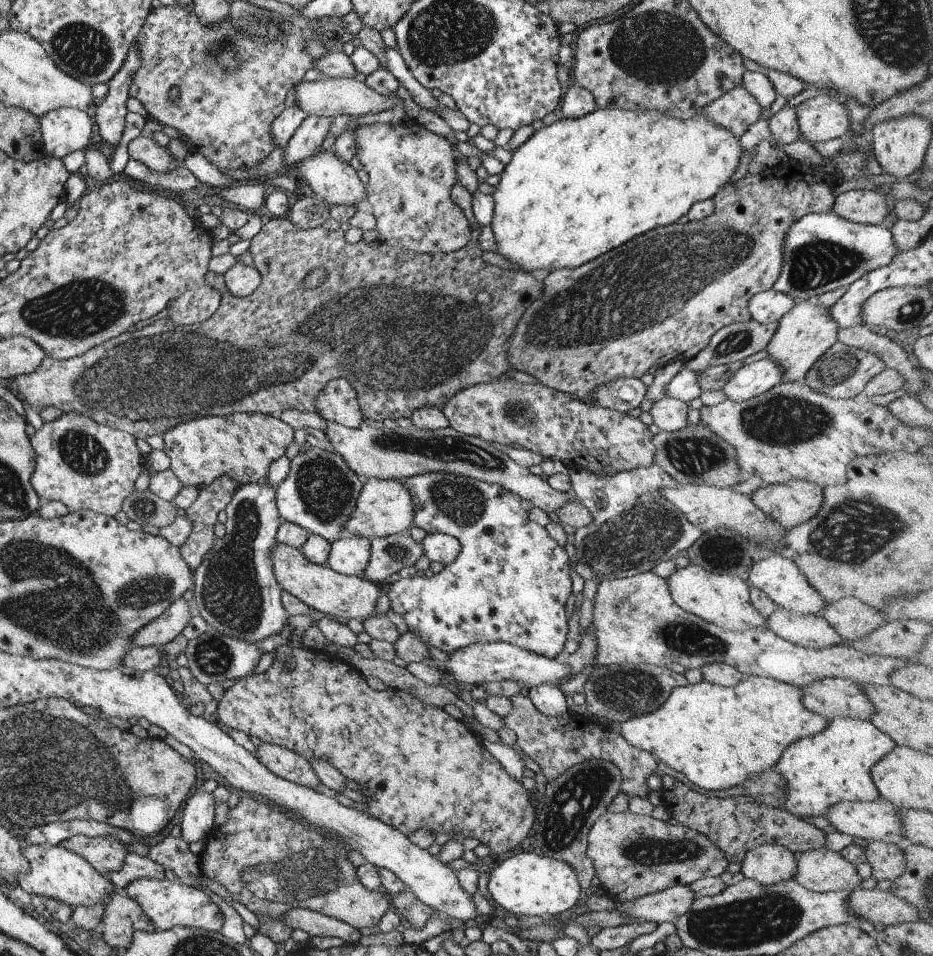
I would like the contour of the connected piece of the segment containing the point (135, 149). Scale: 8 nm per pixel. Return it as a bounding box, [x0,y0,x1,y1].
[128,136,184,173]

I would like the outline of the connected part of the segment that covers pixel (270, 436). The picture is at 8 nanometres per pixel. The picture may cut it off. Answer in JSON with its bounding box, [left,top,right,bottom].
[161,412,294,488]

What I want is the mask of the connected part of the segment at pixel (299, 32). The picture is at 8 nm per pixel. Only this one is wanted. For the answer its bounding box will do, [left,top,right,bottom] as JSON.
[129,4,317,172]

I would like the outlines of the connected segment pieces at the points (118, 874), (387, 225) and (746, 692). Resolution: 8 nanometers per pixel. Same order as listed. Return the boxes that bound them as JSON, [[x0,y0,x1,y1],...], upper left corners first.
[[106,853,164,892],[353,121,471,256],[618,677,828,792]]

